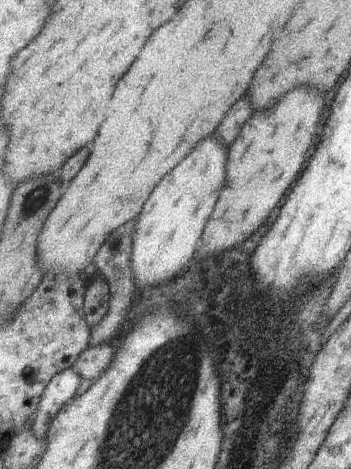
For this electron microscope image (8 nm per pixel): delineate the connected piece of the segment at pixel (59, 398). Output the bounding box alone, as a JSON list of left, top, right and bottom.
[34,369,83,438]

